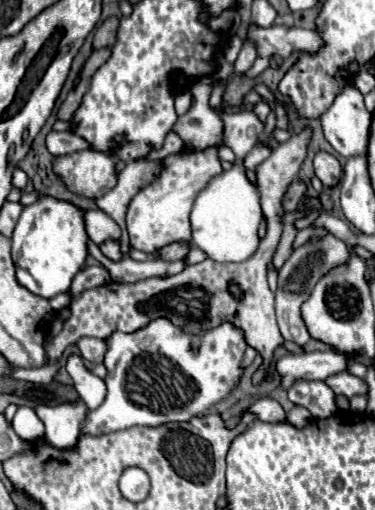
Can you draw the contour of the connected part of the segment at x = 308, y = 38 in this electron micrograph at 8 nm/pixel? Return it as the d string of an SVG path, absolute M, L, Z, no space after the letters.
M256 23L248 25L246 31L246 39L254 43L256 51L258 51L258 59L248 71L248 75L258 75L262 73L268 65L270 59L274 59L276 55L280 57L288 57L290 53L300 53L300 51L318 51L320 49L320 37L316 31L308 31L308 29L288 29L288 27L280 27L280 25L270 25L270 27L260 27Z

